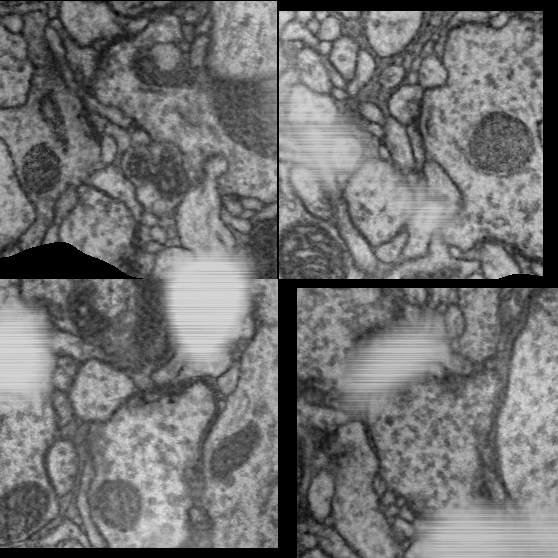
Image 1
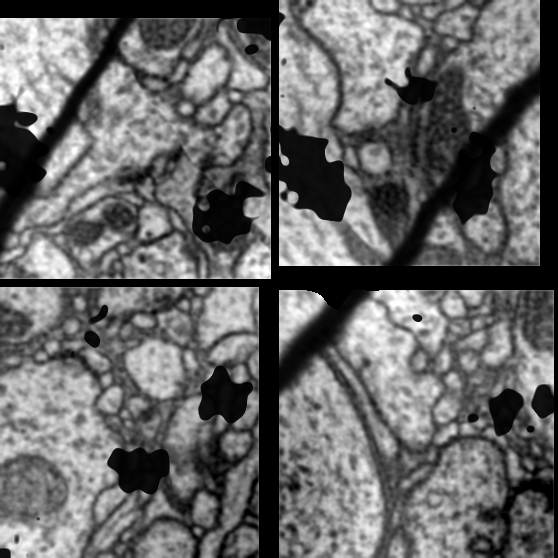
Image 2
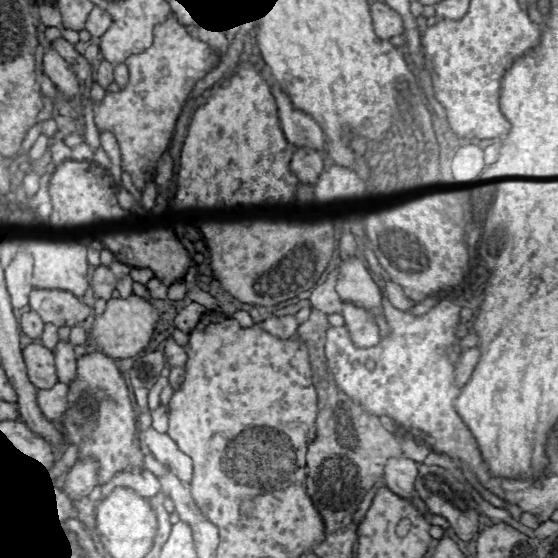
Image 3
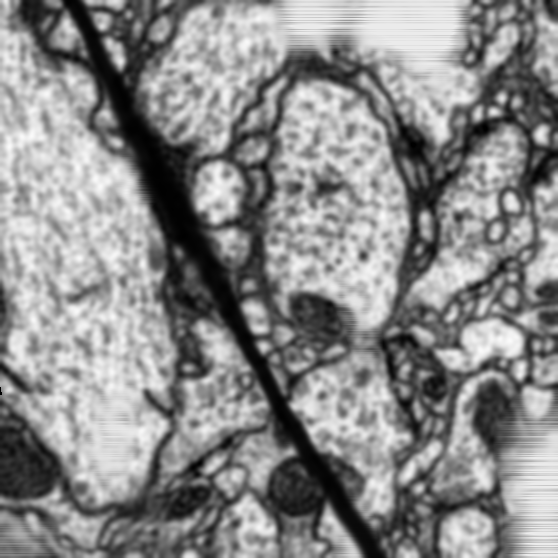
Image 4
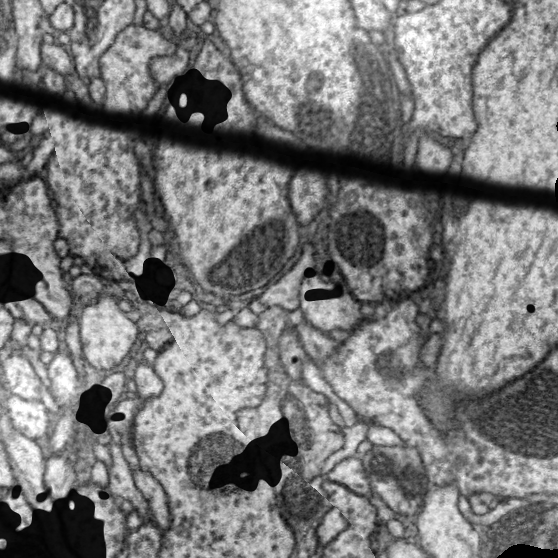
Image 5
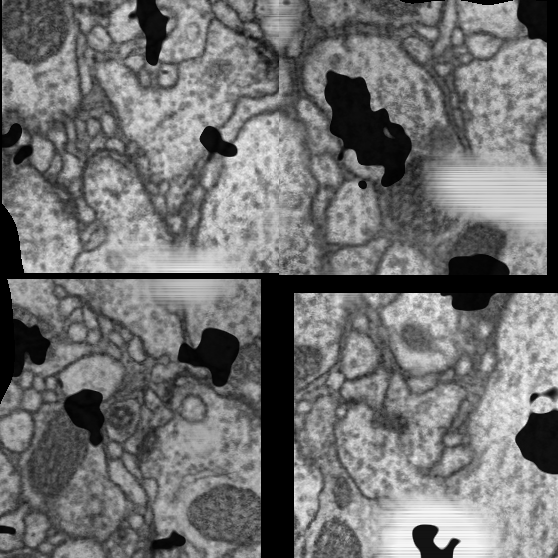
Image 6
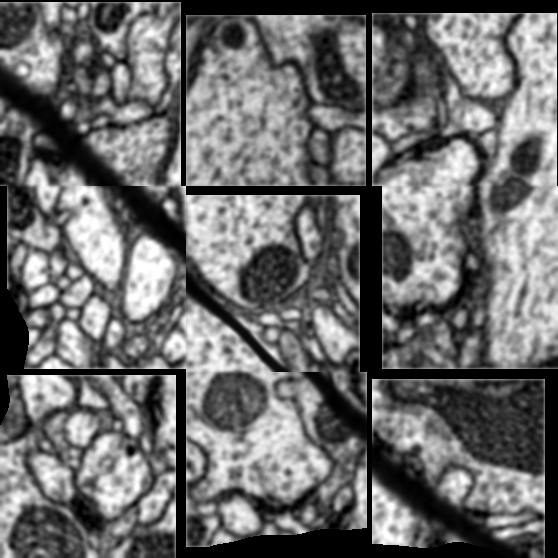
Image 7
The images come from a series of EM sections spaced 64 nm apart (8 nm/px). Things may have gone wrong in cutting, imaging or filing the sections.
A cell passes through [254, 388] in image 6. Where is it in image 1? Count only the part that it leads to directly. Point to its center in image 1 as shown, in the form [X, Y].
[14, 23]

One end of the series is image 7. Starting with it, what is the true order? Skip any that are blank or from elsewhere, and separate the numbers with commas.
7, 1, 5, 2, 3, 4, 6

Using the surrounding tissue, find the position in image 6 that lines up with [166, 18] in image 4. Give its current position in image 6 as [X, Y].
[417, 42]

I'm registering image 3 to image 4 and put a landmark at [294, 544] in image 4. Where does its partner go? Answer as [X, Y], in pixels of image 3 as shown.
[341, 540]

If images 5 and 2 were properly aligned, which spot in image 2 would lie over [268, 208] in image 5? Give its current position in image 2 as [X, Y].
[529, 247]

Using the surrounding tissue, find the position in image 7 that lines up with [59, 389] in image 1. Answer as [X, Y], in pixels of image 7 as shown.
[312, 159]

